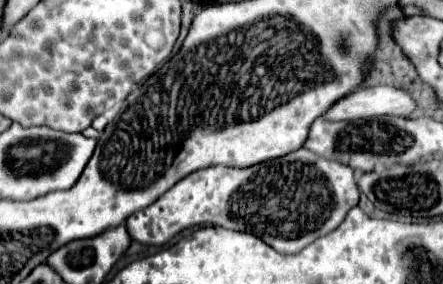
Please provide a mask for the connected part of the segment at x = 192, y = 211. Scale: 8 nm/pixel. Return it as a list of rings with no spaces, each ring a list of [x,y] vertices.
[[[306,147],[292,151],[280,159],[270,159],[252,167],[232,169],[232,167],[208,167],[204,171],[194,171],[184,177],[176,187],[166,191],[156,203],[146,209],[130,215],[126,219],[128,233],[134,241],[144,245],[164,245],[182,229],[192,225],[216,225],[232,231],[246,231],[260,237],[264,243],[274,247],[278,253],[296,253],[306,245],[324,237],[332,229],[336,229],[346,213],[358,205],[360,191],[354,181],[354,171],[348,165],[336,163],[332,159],[324,159]]]

